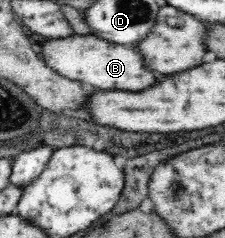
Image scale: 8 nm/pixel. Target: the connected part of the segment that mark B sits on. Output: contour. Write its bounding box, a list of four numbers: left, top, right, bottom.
[40,34,160,90]

